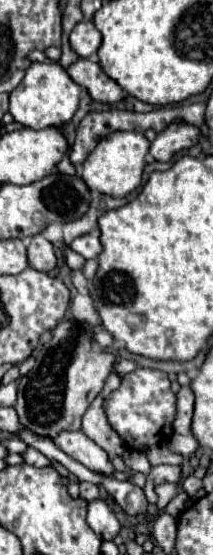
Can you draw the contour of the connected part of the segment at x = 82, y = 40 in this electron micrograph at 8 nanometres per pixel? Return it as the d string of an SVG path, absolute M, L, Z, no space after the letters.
M81 21L75 25L71 37L71 47L79 57L93 55L101 45L101 33L95 29L93 21Z

